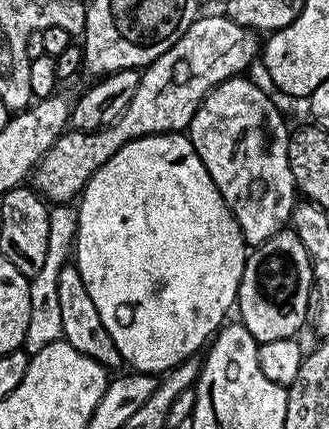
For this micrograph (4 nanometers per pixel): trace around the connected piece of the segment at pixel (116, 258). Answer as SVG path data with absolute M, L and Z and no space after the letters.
M168 132L158 136L144 136L138 140L127 142L85 183L85 191L79 197L77 210L77 239L75 241L75 266L87 285L87 291L95 306L99 306L99 318L103 318L103 326L107 326L107 334L115 346L119 346L122 361L132 371L161 374L181 364L183 361L196 357L201 343L220 326L225 315L234 311L237 303L239 282L243 278L243 266L247 255L247 245L239 230L239 222L231 214L227 202L223 202L223 194L211 182L211 174L207 174L207 166L203 166L203 158L195 150L188 135L179 132Z

